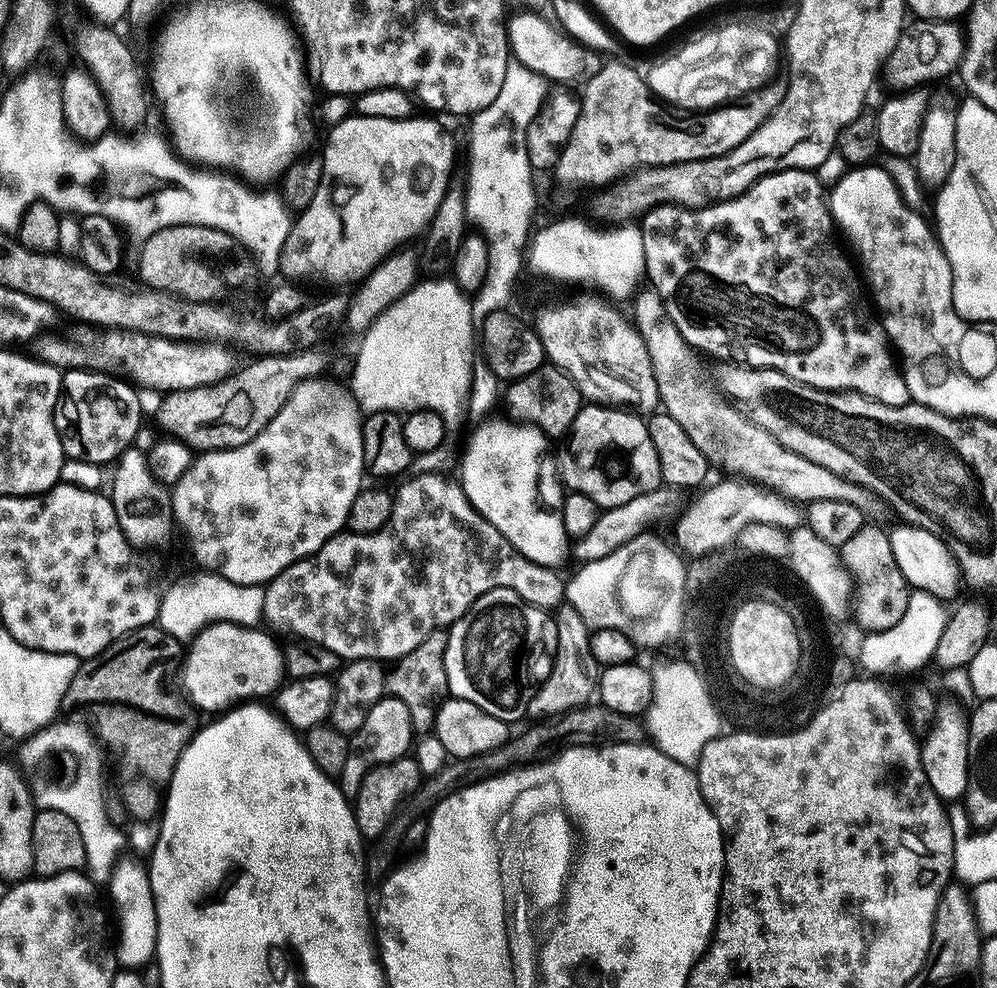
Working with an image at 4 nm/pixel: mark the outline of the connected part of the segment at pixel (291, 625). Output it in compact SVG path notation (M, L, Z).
M424 472L421 476L416 476L413 480L405 479L400 489L395 489L392 501L392 523L387 524L381 532L375 532L372 536L358 536L355 534L341 534L331 536L313 556L308 556L304 560L299 560L297 564L292 564L286 570L282 570L274 579L268 581L265 592L263 619L272 623L276 628L285 628L288 632L293 632L293 637L304 642L321 644L326 650L330 650L334 655L339 656L341 661L349 660L379 660L381 662L395 662L400 657L410 654L422 643L427 636L436 628L447 629L449 626L460 620L470 610L470 606L482 594L486 594L495 588L509 588L514 590L514 594L521 596L527 604L533 604L536 608L545 610L555 610L565 603L565 577L559 576L556 568L547 568L541 564L530 562L478 510L472 508L472 503L466 498L464 489L460 487L455 479L447 480L444 476L435 476L432 472Z

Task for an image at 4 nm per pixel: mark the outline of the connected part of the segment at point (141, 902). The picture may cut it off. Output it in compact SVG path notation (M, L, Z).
M121 859L110 882L112 900L116 903L116 916L120 919L120 945L115 945L117 965L124 970L140 970L153 963L156 955L156 907L150 890L148 869L136 860Z

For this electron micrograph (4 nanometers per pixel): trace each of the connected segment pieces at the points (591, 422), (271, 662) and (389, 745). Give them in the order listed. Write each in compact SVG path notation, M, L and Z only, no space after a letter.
M585 403L580 413L574 418L566 443L568 443L568 449L564 452L564 461L558 464L558 472L563 483L571 491L586 494L586 498L594 501L601 510L617 508L647 492L655 493L656 489L661 487L658 450L654 450L654 442L650 442L645 417L635 411L625 410L620 406Z
M215 623L197 633L183 653L182 667L178 672L183 695L193 709L201 708L204 712L220 714L241 702L264 698L260 696L271 697L285 683L281 645L276 645L266 633L260 631L259 627Z
M391 694L377 700L365 711L358 731L351 733L346 766L342 766L338 777L340 793L343 796L354 798L362 786L362 778L366 778L366 774L370 774L370 770L374 770L386 762L399 760L401 756L409 755L413 744L412 715L406 702L397 700Z

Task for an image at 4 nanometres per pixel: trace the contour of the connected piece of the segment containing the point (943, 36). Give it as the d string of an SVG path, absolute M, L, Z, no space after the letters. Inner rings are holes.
M921 20L909 23L901 32L894 50L882 69L883 79L888 79L896 90L916 90L920 84L940 80L957 71L964 59L966 36L959 23L951 20Z

